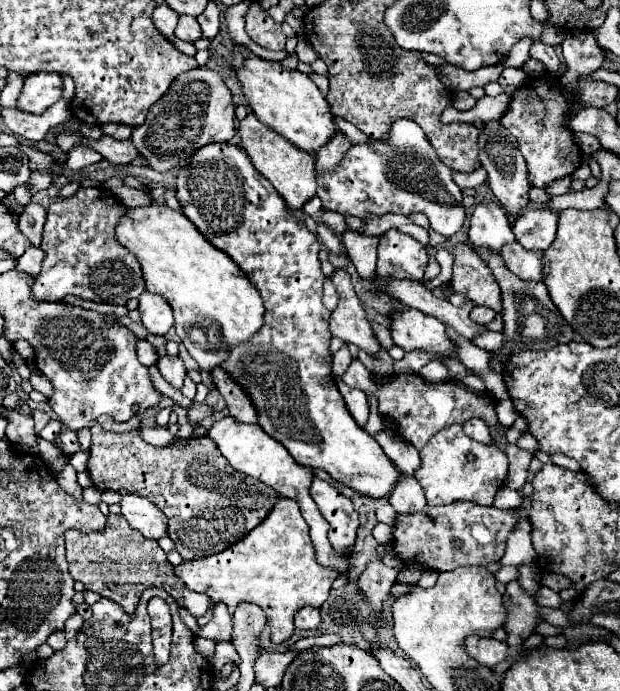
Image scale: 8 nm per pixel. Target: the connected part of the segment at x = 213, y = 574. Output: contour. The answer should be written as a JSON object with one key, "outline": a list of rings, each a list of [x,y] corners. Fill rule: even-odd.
{"outline":[[[283,496],[277,498],[273,512],[269,512],[263,524],[253,528],[233,548],[209,558],[187,560],[177,566],[175,572],[189,590],[205,592],[213,604],[225,602],[229,614],[233,614],[233,608],[243,600],[259,604],[269,618],[271,640],[275,644],[285,642],[293,634],[293,616],[299,608],[309,604],[319,608],[327,600],[331,584],[339,576],[337,570],[317,562],[309,526],[301,516],[299,504]]]}

